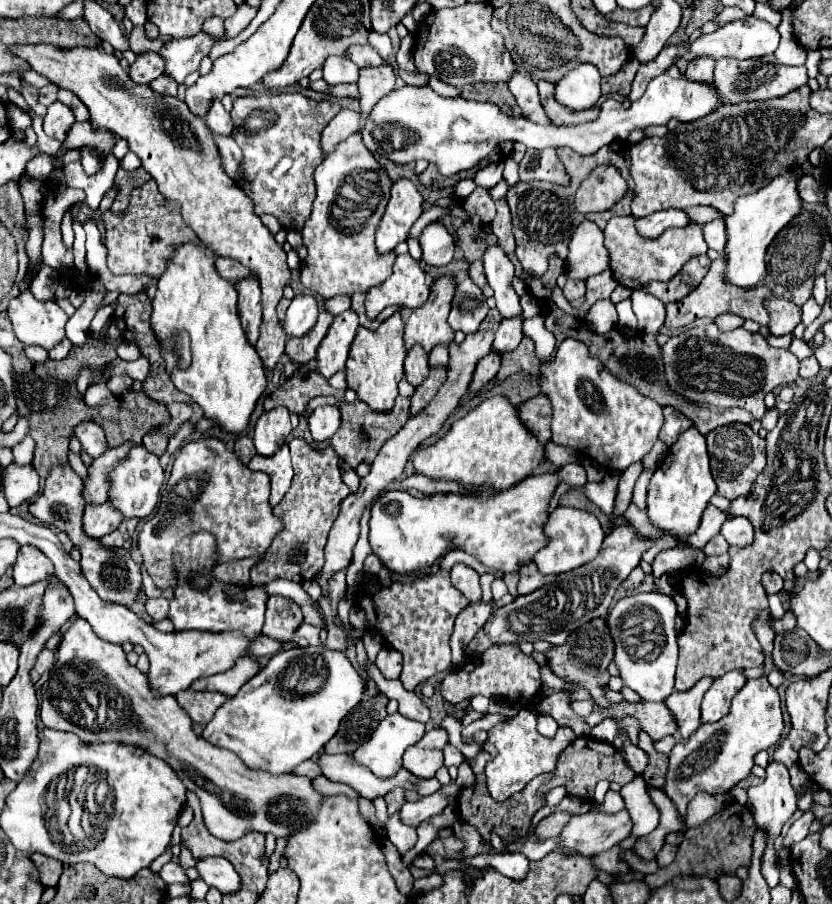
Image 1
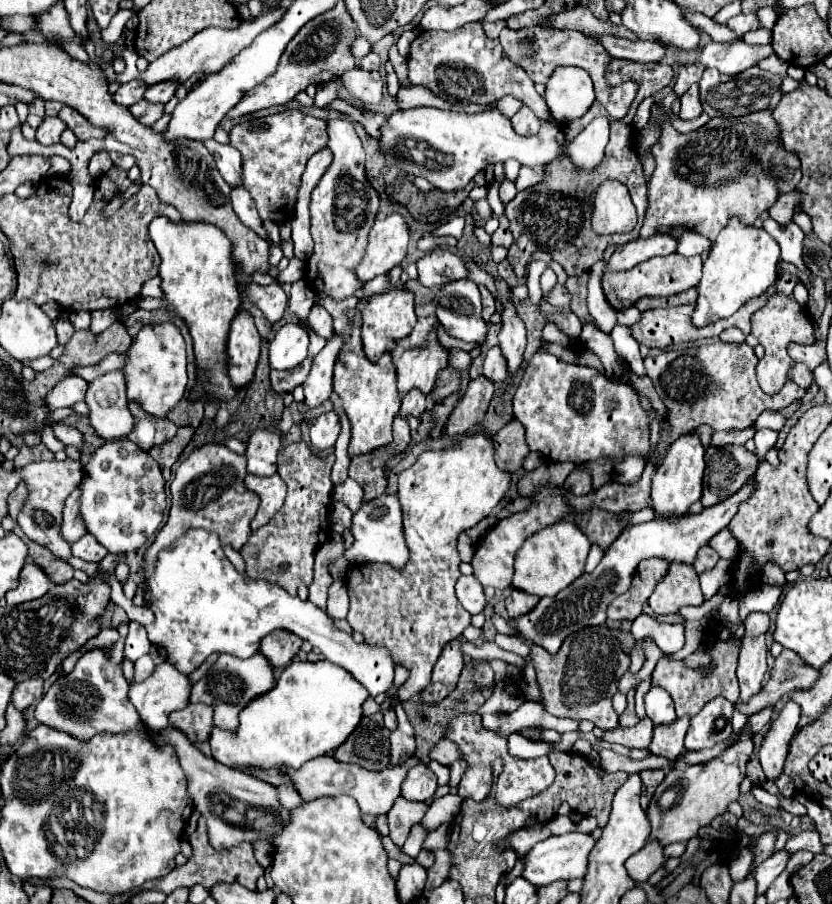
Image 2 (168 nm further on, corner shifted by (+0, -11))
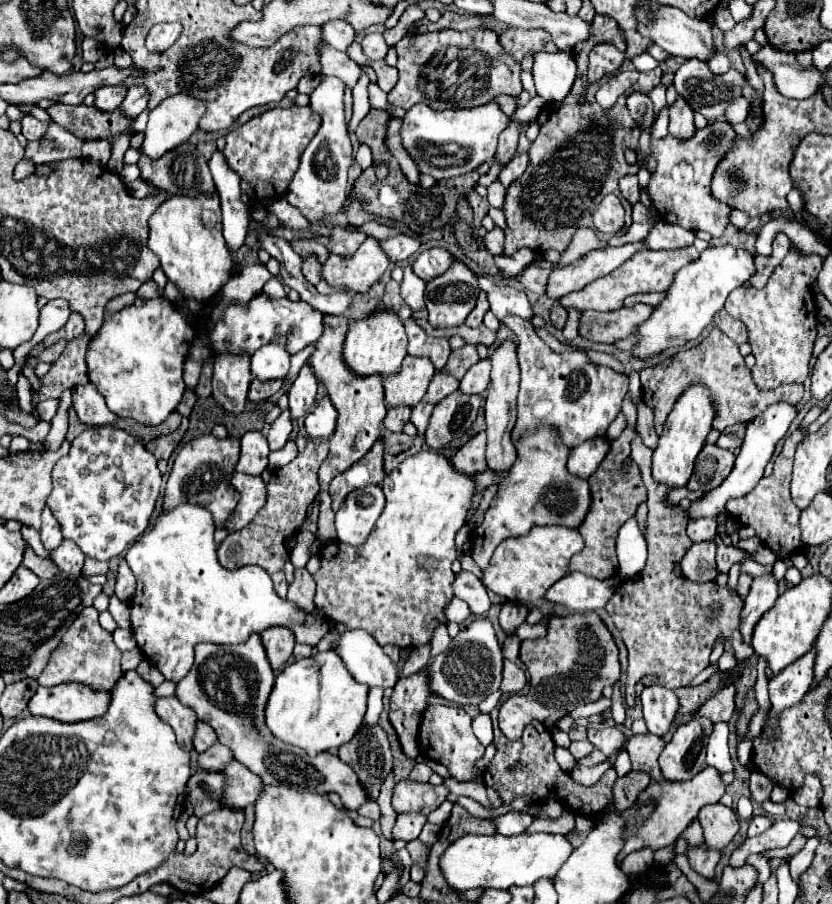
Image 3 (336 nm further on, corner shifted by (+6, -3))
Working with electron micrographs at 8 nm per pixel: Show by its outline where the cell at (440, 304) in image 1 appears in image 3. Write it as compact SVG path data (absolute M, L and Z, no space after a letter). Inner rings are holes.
M407 355L401 363L401 371L397 375L387 375L387 379L383 379L387 407L395 405L415 407L425 395L433 375L435 367L431 359Z

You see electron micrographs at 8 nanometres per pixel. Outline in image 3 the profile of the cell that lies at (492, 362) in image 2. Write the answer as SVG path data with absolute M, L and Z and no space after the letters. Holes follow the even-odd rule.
M481 359L461 379L461 391L469 395L475 395L475 393L481 395L489 387L489 383L491 383L491 363L489 359Z

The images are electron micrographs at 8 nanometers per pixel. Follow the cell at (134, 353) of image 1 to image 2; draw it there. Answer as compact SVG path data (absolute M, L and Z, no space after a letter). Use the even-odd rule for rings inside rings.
M119 369L93 379L85 393L85 403L89 407L89 423L99 437L111 441L127 437L133 431L126 383Z

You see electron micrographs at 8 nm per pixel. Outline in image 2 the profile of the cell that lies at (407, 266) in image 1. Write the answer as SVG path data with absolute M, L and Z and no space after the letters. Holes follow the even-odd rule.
M391 289L387 293L373 295L367 299L367 303L361 307L363 313L363 327L361 327L361 341L363 341L363 351L369 361L377 363L385 353L393 353L393 343L399 339L405 339L411 329L417 323L415 309L413 309L413 293L407 289Z

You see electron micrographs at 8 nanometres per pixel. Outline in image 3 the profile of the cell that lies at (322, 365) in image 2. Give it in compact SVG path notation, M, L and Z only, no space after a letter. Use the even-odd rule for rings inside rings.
M307 361L289 389L291 417L297 419L297 417L305 415L307 411L311 411L311 407L315 403L315 395L317 395L317 377L315 377L311 363Z

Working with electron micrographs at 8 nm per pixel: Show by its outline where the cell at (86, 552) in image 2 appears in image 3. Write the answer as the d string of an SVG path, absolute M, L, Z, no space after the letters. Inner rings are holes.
M65 539L51 555L51 559L55 561L55 565L65 571L65 573L73 573L79 575L85 555L81 555L81 549L77 547L77 543L69 543L69 539Z

